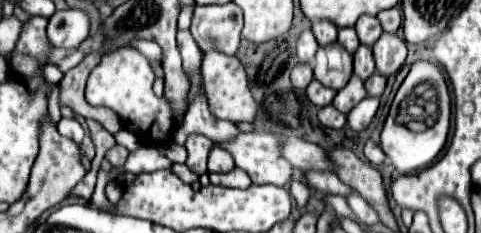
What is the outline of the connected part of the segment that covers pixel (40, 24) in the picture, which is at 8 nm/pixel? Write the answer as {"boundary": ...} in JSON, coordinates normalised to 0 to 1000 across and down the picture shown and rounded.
{"boundary":[[[71,69],[62,77],[50,112],[46,112],[46,146],[42,172],[33,189],[33,215],[50,223],[50,232],[67,232],[79,249],[83,283],[100,270],[100,245],[106,193],[96,163],[96,77]]]}

